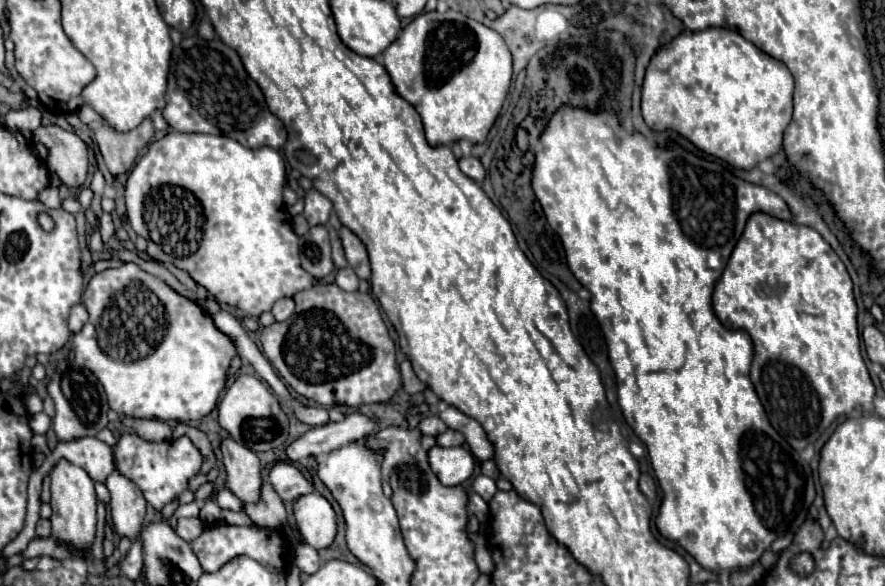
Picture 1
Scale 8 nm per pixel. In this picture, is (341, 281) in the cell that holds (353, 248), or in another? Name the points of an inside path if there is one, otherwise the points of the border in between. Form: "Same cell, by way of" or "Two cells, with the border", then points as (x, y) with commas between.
Two cells, with the border (348, 266), (350, 266), (354, 270), (354, 273), (356, 273), (359, 280)

